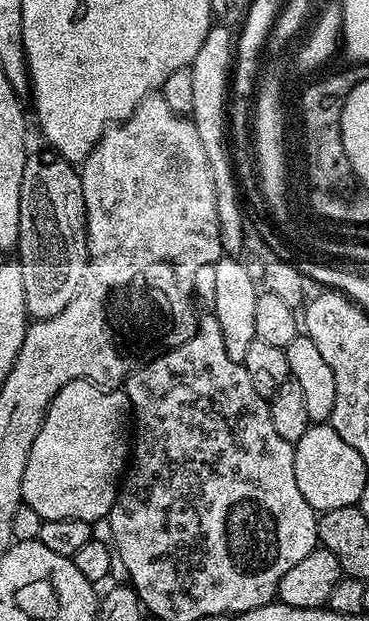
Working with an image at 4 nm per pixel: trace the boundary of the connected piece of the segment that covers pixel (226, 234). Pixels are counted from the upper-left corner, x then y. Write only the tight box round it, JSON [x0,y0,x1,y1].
[189,23,244,256]

